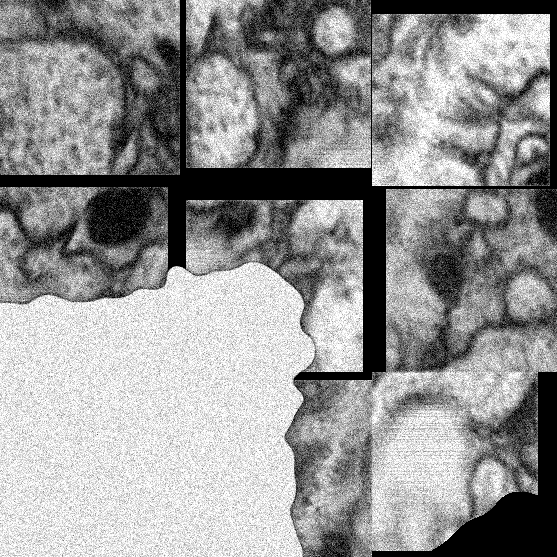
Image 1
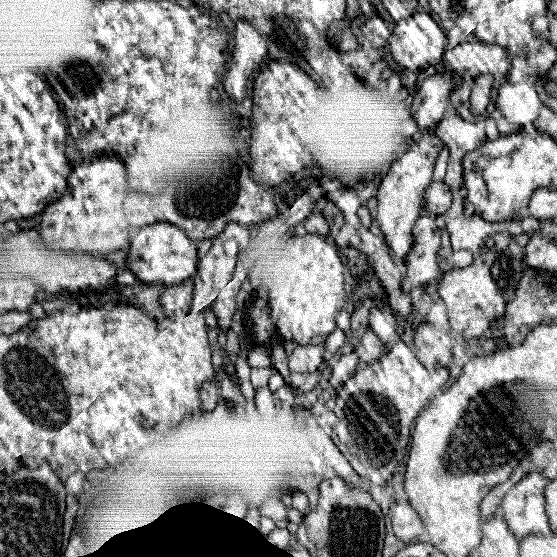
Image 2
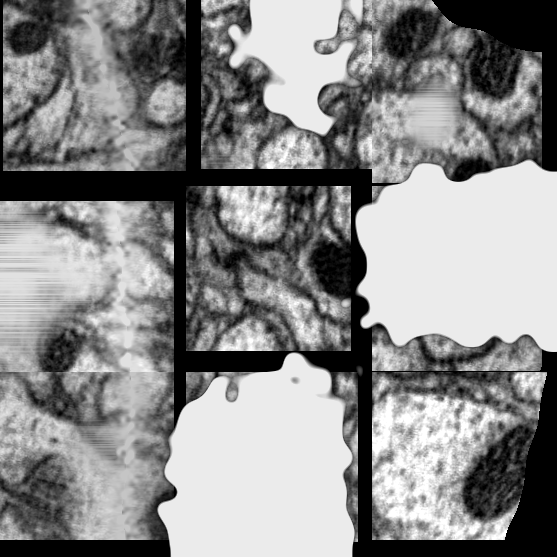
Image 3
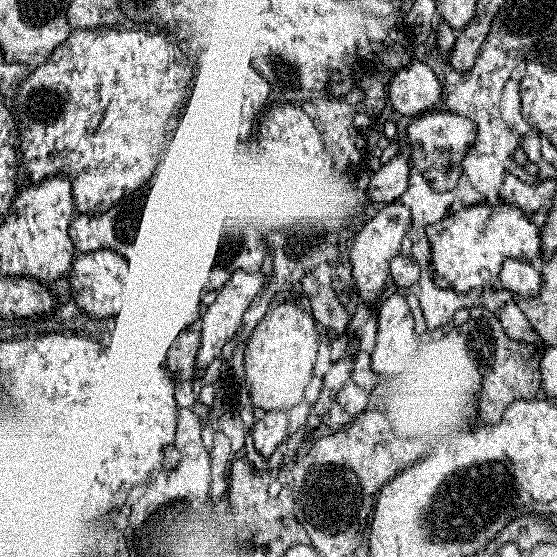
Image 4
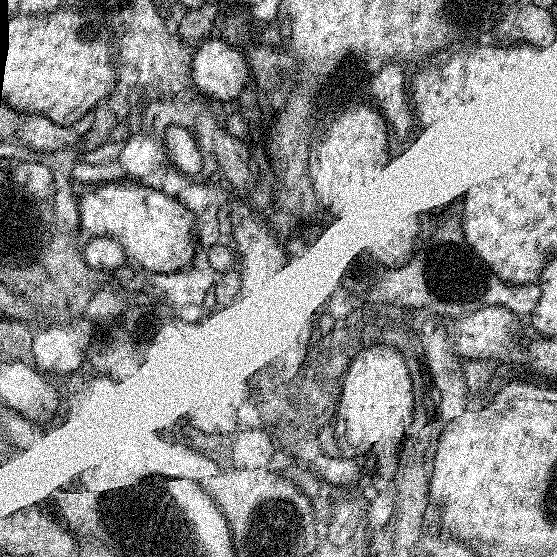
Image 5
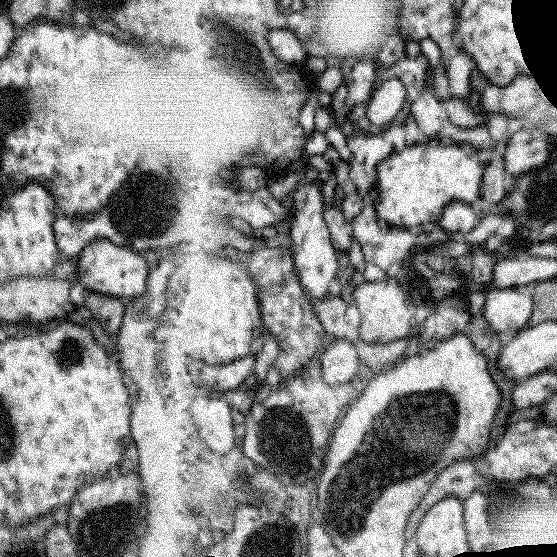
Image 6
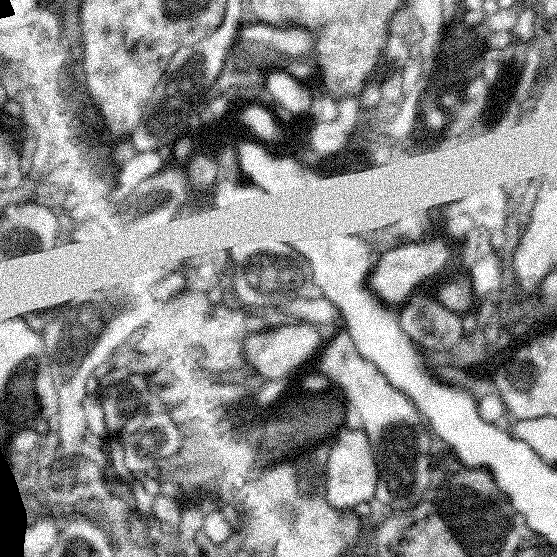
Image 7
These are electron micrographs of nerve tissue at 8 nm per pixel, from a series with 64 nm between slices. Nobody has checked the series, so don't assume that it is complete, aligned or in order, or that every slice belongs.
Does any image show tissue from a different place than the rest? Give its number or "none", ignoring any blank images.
7

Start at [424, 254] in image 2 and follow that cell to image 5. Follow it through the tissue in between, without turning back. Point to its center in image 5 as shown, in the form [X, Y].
[227, 290]

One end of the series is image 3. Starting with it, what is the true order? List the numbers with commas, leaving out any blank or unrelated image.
3, 1, 4, 2, 5, 6

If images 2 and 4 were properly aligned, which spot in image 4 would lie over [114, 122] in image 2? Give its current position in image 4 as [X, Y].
[68, 149]

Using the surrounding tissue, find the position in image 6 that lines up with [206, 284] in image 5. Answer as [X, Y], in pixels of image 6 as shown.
[359, 237]

